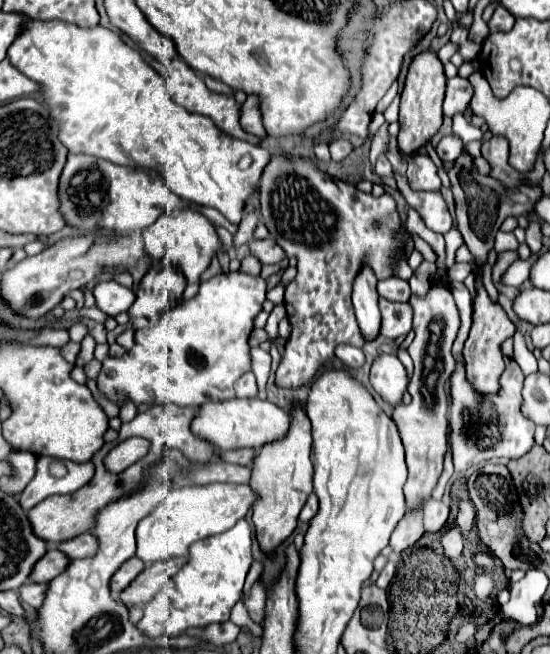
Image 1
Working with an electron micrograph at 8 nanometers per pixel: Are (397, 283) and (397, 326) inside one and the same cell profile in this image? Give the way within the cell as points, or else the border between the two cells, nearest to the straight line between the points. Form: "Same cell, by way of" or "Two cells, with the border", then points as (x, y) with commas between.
Two cells, with the border (392, 301), (398, 303), (406, 303)

